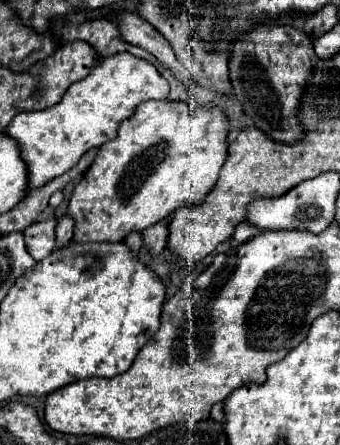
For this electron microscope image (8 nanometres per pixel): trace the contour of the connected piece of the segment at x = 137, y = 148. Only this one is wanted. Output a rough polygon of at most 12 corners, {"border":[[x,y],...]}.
{"border":[[147,100],[67,214],[117,242],[203,202],[227,160],[217,106]]}

